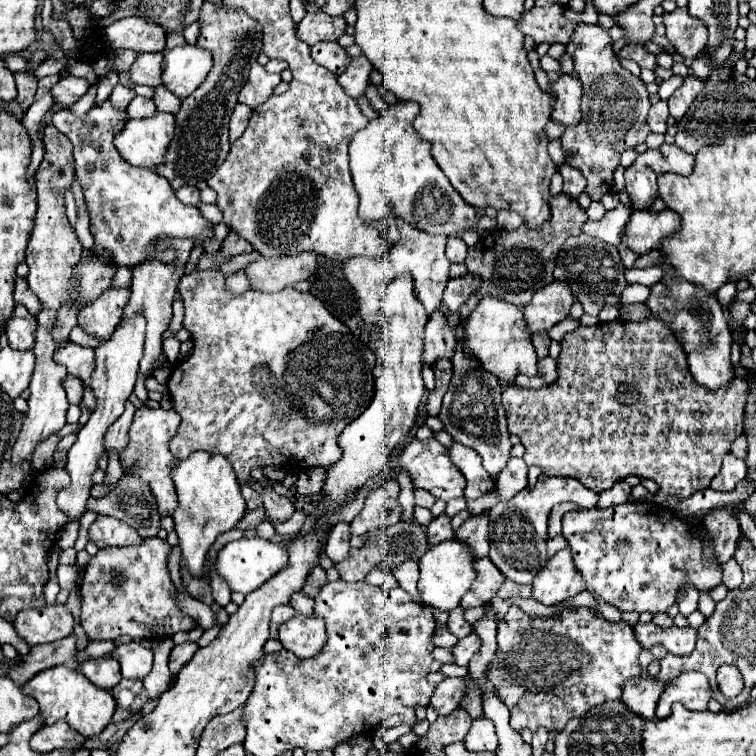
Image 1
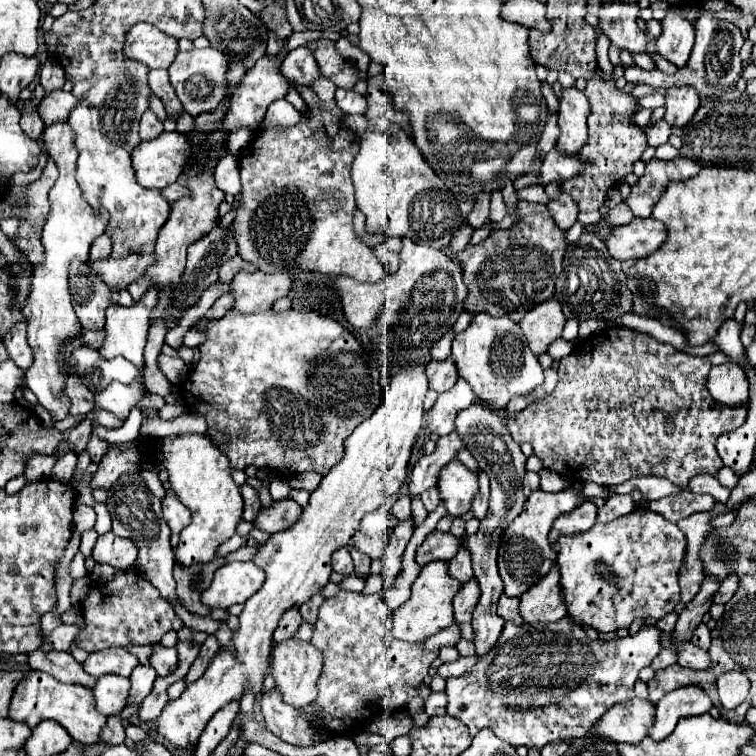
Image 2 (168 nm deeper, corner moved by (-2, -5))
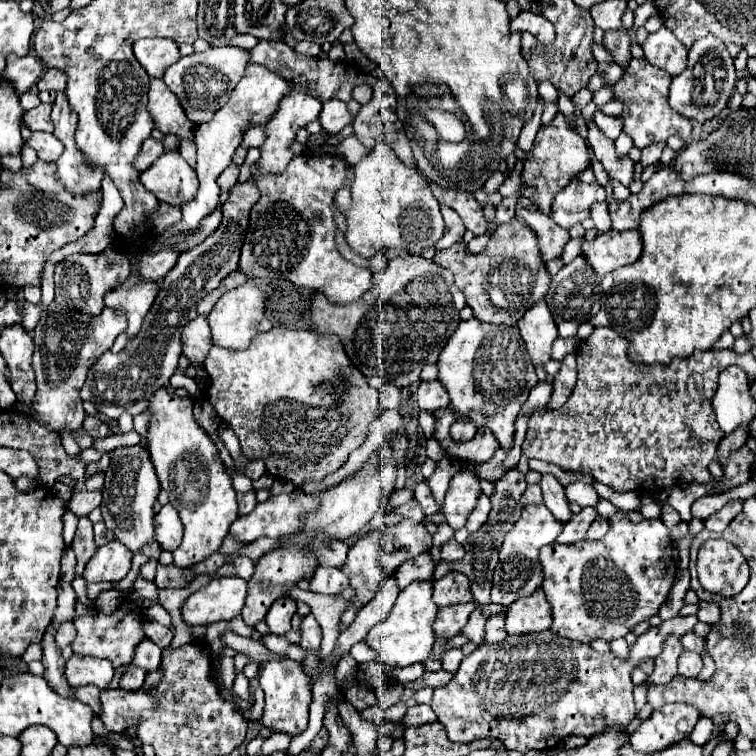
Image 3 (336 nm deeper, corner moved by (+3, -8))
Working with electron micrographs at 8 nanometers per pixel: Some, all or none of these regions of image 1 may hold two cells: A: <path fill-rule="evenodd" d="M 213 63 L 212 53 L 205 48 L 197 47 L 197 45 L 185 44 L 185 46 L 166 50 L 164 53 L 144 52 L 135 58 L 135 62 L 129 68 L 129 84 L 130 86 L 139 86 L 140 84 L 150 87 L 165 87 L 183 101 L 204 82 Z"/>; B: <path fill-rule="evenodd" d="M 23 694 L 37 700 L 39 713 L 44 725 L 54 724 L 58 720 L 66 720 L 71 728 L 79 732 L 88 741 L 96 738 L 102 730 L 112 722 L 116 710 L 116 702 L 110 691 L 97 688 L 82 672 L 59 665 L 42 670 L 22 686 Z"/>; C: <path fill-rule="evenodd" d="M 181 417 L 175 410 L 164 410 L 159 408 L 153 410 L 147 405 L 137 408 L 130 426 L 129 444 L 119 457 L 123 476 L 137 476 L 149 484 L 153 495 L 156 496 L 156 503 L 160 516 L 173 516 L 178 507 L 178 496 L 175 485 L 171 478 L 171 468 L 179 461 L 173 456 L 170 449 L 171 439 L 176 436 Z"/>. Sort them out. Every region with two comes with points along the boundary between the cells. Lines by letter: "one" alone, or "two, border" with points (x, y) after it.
A: two, border (164, 53), (161, 64), (161, 80), (164, 86)
B: one
C: one

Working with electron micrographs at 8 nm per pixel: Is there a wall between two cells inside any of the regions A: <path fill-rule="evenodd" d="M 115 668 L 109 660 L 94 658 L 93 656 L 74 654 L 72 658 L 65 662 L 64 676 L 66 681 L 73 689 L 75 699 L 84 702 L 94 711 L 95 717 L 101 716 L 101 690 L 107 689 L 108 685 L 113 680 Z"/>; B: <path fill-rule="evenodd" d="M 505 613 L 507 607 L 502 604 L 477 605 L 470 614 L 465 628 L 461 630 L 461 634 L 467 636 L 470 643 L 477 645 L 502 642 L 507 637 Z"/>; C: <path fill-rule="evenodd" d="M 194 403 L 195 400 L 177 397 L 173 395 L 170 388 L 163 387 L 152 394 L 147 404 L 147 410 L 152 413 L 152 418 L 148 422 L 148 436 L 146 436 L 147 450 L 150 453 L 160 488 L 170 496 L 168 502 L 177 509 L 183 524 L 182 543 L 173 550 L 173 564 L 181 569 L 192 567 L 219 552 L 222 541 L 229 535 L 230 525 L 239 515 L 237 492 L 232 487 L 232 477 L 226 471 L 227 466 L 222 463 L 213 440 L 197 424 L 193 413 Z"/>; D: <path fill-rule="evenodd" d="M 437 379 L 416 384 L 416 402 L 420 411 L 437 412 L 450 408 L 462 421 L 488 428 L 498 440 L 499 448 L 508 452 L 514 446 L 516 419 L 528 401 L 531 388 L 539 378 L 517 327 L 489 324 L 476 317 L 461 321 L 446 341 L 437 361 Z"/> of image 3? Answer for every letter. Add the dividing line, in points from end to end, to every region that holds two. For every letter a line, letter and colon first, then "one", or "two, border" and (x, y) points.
A: two, border (73, 689), (82, 685), (92, 684), (100, 691)
B: two, border (504, 613), (496, 614), (484, 625), (484, 642)
C: one
D: two, border (437, 378), (446, 390), (449, 406)

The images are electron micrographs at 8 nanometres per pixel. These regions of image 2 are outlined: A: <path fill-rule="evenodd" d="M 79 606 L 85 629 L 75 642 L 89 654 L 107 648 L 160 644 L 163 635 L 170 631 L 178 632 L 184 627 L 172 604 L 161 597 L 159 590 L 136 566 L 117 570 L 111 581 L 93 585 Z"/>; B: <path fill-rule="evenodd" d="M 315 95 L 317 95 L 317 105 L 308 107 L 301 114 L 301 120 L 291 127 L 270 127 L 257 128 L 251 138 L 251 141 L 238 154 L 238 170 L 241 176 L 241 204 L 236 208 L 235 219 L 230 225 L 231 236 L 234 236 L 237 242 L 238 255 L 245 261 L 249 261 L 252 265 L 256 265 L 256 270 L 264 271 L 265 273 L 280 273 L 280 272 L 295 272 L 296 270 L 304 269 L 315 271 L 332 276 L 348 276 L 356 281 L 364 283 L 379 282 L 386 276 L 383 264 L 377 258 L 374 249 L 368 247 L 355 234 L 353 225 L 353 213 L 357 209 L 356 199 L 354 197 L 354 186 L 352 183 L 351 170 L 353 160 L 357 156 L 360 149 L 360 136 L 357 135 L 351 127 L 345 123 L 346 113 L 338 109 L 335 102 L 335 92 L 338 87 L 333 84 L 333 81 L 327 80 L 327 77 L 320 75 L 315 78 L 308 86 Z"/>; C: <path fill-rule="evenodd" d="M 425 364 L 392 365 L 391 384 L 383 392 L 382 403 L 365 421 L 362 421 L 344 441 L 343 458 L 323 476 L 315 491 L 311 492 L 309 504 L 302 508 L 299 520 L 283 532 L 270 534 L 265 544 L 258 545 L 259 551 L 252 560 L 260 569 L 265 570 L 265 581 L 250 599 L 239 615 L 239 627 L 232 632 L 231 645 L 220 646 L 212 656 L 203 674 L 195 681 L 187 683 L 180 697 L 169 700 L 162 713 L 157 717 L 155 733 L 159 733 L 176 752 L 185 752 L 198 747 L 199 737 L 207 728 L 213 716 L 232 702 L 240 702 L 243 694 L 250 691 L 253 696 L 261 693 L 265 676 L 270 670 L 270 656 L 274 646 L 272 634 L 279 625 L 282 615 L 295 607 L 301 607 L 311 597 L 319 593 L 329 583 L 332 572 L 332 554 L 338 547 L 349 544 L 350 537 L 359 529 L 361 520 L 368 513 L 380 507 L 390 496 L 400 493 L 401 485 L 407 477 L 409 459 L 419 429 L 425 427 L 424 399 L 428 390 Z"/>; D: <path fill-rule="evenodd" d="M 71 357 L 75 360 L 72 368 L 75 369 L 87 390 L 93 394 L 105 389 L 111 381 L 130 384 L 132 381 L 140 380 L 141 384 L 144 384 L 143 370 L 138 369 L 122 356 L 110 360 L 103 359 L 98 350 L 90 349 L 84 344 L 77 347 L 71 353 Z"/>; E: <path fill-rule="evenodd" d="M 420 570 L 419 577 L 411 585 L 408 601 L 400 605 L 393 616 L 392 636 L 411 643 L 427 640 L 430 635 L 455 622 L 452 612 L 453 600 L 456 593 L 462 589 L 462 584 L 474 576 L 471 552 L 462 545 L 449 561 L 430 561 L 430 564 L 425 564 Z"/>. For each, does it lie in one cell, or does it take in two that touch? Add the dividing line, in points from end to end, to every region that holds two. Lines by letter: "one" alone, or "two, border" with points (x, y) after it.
A: one
B: one
C: one
D: one
E: two, border (448, 561), (447, 570), (462, 583)

